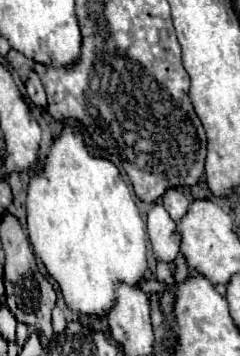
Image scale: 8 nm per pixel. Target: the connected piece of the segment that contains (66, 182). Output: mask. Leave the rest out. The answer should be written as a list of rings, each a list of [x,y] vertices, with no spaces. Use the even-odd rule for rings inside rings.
[[[66,124],[58,138],[54,138],[44,166],[32,176],[26,194],[28,234],[34,254],[44,262],[48,274],[60,284],[64,300],[70,310],[78,314],[106,314],[116,300],[116,282],[136,286],[146,272],[146,226],[134,204],[132,192],[122,180],[120,168],[112,160],[94,156],[86,144],[80,126]]]

